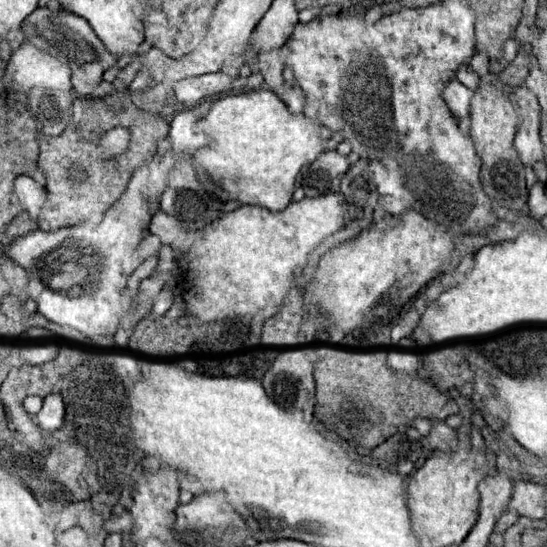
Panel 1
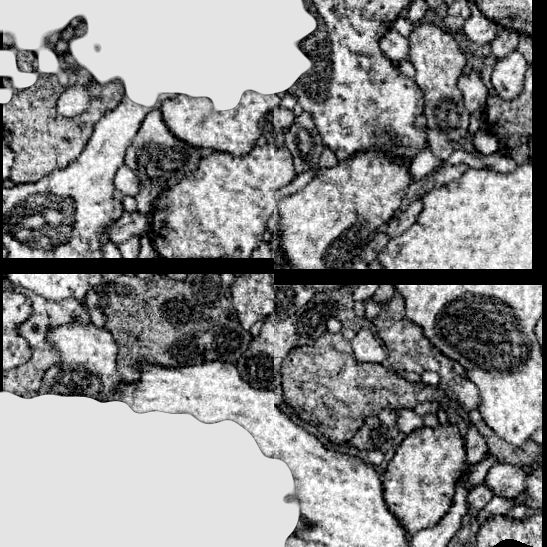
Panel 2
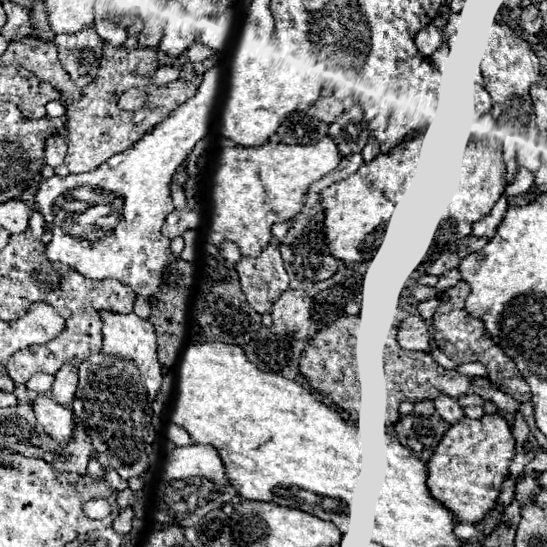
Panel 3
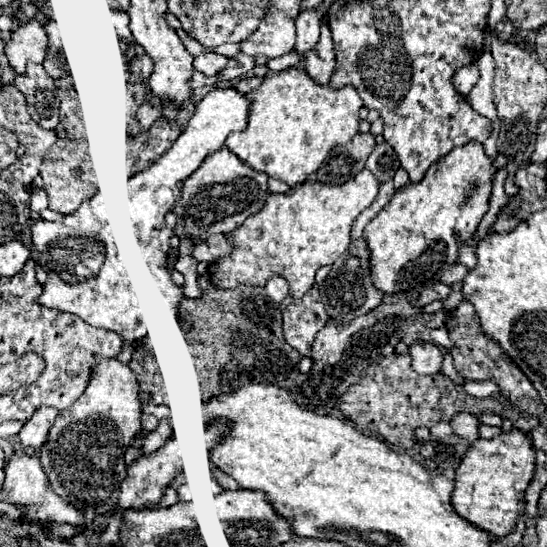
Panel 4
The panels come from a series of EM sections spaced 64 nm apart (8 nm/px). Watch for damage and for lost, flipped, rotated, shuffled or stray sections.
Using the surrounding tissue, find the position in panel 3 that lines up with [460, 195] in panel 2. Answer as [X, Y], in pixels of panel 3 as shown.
[545, 214]

